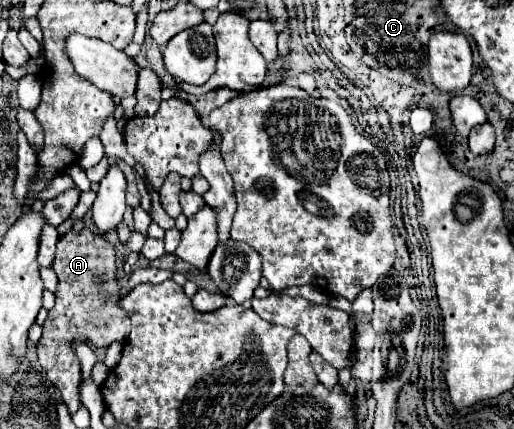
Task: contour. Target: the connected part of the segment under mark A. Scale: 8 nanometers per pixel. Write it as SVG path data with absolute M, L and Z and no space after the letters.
M86 227L80 235L62 235L52 269L58 275L58 287L54 293L56 305L48 311L44 333L36 345L38 361L42 363L42 371L46 373L48 381L58 387L64 403L76 411L80 407L80 363L72 353L70 343L74 339L88 341L88 335L92 335L92 339L102 339L104 347L114 341L124 341L130 331L130 319L116 303L120 299L120 287L116 279L116 251L102 235L90 233Z

